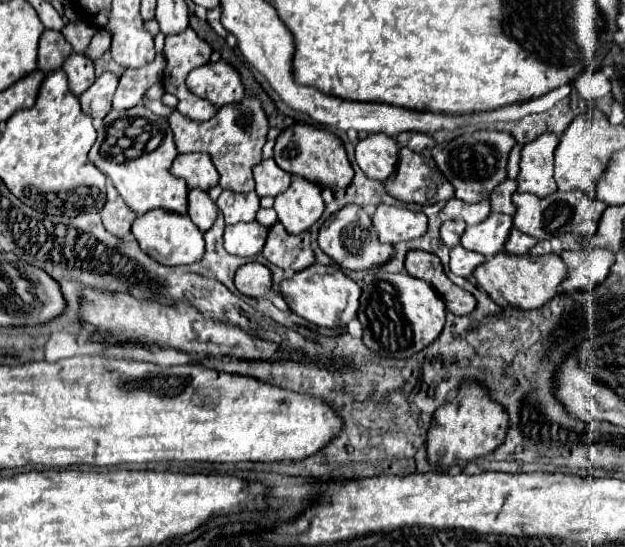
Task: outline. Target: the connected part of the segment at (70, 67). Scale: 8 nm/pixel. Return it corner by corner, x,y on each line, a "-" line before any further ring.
71,53
71,57
63,63
63,71
69,77
69,89
77,97
83,91
87,91
93,85
93,81
95,81
93,63
85,55
79,55
79,53

